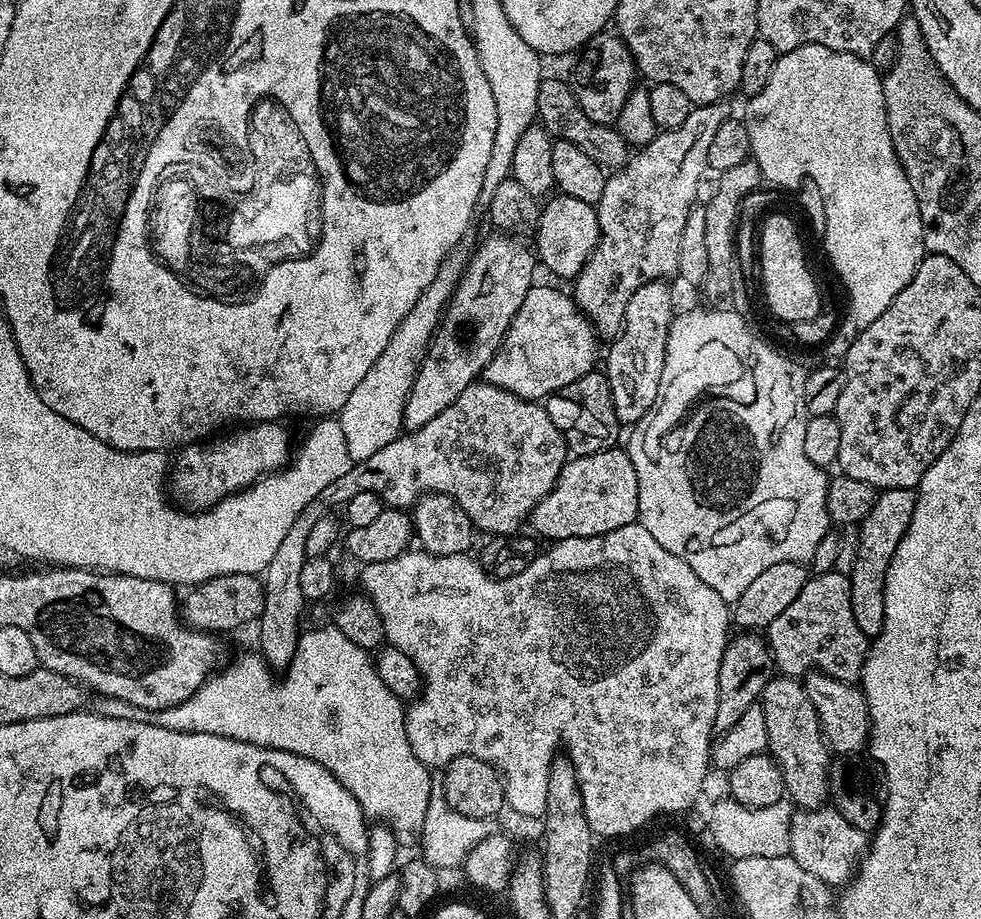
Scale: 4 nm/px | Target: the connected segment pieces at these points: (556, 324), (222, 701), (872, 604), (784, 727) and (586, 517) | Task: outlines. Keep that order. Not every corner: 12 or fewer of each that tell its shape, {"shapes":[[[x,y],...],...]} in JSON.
{"shapes":[[[529,288],[482,373],[543,401],[597,367],[573,297]],[[335,626],[155,713],[321,764],[415,845],[434,790],[405,705]],[[885,488],[858,526],[850,582],[858,630],[884,628],[890,558],[916,492]],[[803,683],[758,703],[767,751],[800,810],[829,799],[830,749]],[[623,447],[565,463],[533,506],[548,542],[633,523],[638,474]]]}

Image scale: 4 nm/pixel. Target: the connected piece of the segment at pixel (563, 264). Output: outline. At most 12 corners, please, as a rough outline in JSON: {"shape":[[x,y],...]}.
{"shape":[[549,195],[534,224],[540,260],[571,281],[600,241],[596,209]]}

